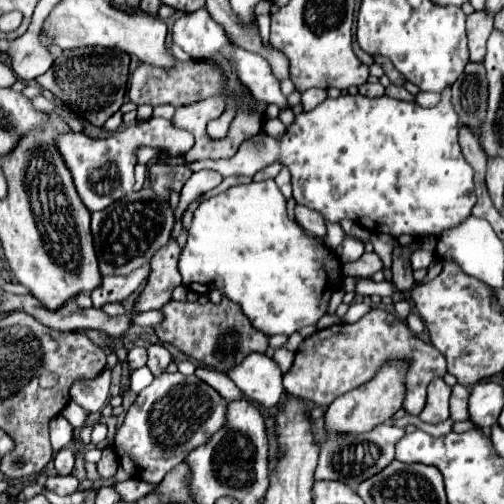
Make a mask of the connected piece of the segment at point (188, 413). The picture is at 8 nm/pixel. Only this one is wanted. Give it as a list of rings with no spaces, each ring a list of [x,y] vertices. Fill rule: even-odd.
[[[178,372],[160,374],[138,394],[122,428],[116,432],[114,448],[120,464],[132,478],[162,482],[186,458],[188,450],[200,446],[200,442],[208,442],[224,426],[226,406],[228,402],[222,402],[222,396],[196,376],[182,376]]]

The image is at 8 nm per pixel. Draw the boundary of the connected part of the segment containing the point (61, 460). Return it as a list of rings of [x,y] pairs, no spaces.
[[[62,448],[62,450],[56,454],[56,458],[54,458],[54,468],[56,468],[56,472],[58,472],[60,476],[70,474],[72,468],[74,468],[74,454],[72,454],[68,448]]]

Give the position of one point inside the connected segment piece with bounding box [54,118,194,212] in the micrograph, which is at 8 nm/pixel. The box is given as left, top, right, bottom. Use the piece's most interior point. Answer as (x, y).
(103, 168)

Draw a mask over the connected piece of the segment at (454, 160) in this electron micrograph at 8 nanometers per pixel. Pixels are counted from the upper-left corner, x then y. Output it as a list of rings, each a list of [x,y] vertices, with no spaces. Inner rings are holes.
[[[450,88],[442,92],[434,108],[420,108],[418,104],[388,96],[366,98],[360,94],[342,94],[338,98],[326,98],[314,110],[296,116],[280,142],[270,136],[252,136],[230,160],[194,162],[192,170],[212,168],[222,176],[254,176],[274,160],[288,166],[296,204],[318,210],[330,222],[348,218],[370,232],[382,232],[394,238],[400,234],[438,236],[442,230],[460,224],[476,204],[472,170],[458,146],[458,114],[452,108]]]

